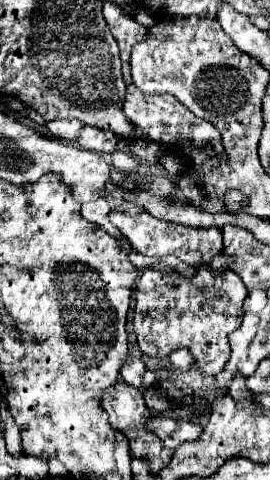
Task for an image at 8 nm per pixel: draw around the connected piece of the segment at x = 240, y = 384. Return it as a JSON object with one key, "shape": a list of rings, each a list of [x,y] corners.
{"shape":[[[237,373],[237,377],[233,377],[231,385],[229,385],[229,395],[233,399],[253,399],[253,393],[249,393],[249,389],[245,389],[245,377],[241,377],[241,373]]]}

